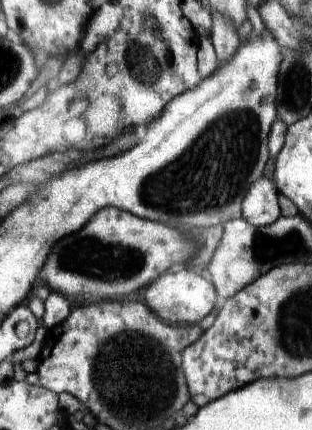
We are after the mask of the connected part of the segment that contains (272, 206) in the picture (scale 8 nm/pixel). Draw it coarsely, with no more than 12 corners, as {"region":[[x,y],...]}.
{"region":[[258,179],[241,204],[242,219],[256,227],[281,217],[278,189]]}

